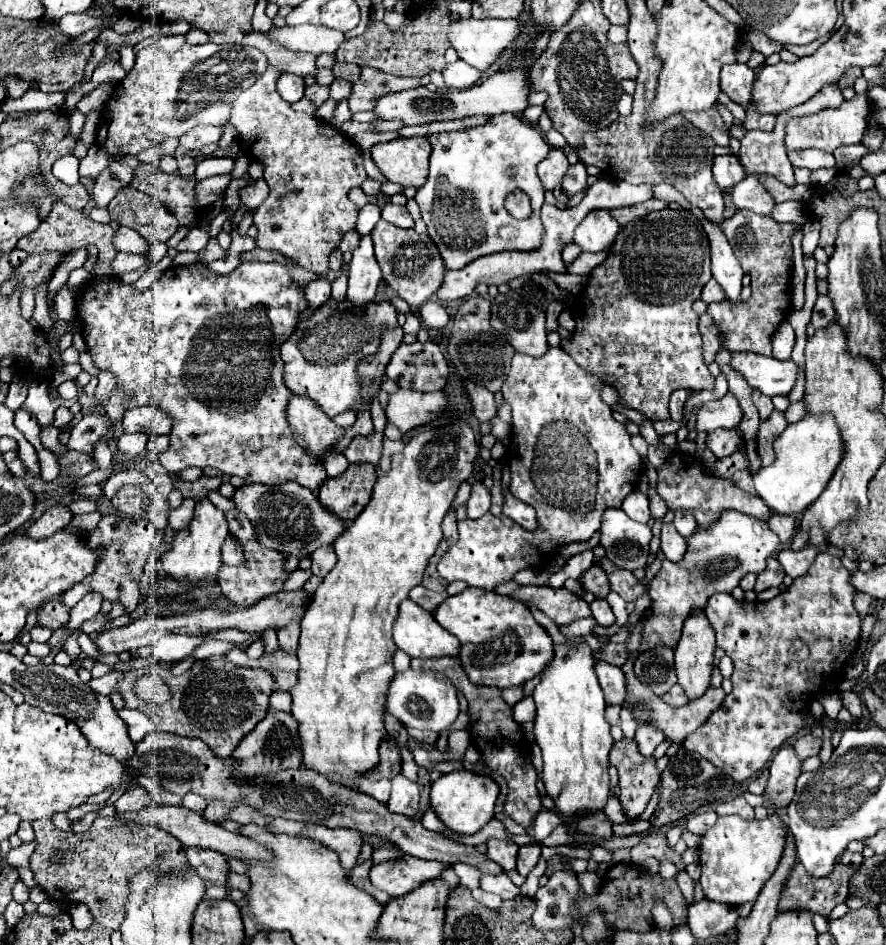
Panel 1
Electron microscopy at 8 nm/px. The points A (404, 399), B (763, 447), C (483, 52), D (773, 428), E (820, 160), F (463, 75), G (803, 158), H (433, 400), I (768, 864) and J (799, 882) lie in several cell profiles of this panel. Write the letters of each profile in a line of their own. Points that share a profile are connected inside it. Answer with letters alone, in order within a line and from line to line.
A H
B D
C
E G
F
I
J

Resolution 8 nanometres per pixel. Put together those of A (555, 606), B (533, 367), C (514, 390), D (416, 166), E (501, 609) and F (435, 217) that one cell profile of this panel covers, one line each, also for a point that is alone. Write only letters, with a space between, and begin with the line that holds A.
A
B C
D
E
F

